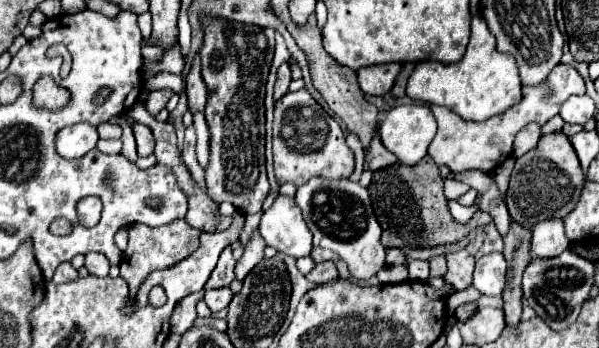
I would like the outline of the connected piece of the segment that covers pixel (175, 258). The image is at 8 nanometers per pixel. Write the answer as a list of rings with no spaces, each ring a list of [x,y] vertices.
[[[184,219],[172,221],[170,225],[154,227],[154,229],[148,229],[138,223],[128,231],[130,231],[130,241],[128,241],[128,249],[122,253],[120,277],[130,285],[130,297],[136,297],[140,285],[152,271],[169,268],[186,259],[188,255],[192,255],[198,247],[198,237],[200,237],[200,231],[190,227]]]

